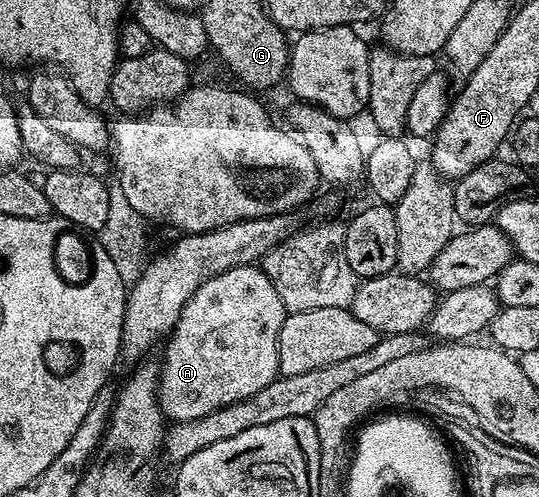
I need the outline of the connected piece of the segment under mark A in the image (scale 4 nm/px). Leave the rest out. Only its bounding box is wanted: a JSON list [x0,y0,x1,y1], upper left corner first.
[158,264,288,421]

